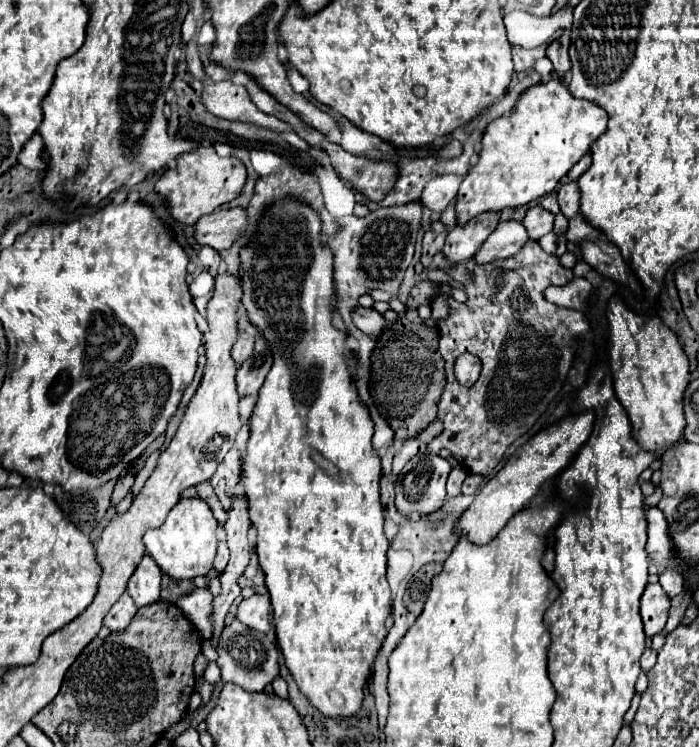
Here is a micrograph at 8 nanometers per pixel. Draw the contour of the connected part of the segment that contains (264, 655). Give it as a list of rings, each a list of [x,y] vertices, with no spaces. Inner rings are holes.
[[[237,620],[231,626],[223,628],[217,652],[219,652],[217,666],[221,668],[221,680],[233,682],[247,692],[263,692],[265,686],[271,684],[279,676],[279,662],[277,662],[275,644],[269,642],[265,634],[251,630],[249,626],[241,624]]]

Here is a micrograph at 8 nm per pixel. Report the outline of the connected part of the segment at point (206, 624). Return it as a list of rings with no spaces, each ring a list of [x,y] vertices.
[[[195,588],[191,594],[177,600],[177,606],[201,634],[201,638],[209,640],[212,637],[213,594],[207,588]]]

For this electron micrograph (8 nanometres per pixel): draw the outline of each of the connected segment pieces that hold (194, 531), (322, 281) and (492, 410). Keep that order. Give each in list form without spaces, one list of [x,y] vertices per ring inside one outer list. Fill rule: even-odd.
[[[187,498],[169,512],[163,526],[147,530],[143,542],[147,546],[147,554],[165,574],[175,580],[191,580],[195,576],[205,576],[213,568],[213,558],[217,554],[217,526],[219,524],[205,500]]]
[[[285,196],[281,200],[275,200],[269,204],[261,218],[255,234],[251,236],[253,242],[245,244],[241,248],[241,288],[243,288],[243,308],[247,310],[249,322],[263,334],[263,338],[269,342],[269,350],[273,354],[273,366],[259,390],[253,416],[249,420],[249,440],[247,450],[243,458],[243,472],[241,472],[241,486],[243,494],[249,502],[249,518],[251,524],[257,528],[257,556],[259,566],[265,572],[265,582],[271,596],[273,606],[273,624],[277,632],[277,642],[281,646],[281,652],[285,656],[285,666],[289,668],[291,676],[295,678],[301,692],[309,698],[309,702],[327,716],[351,716],[361,708],[363,702],[363,686],[367,684],[367,678],[371,674],[375,656],[381,648],[383,638],[387,636],[387,614],[391,610],[391,590],[385,578],[387,568],[387,548],[389,542],[383,532],[383,504],[379,498],[379,478],[381,478],[381,460],[377,458],[377,452],[373,450],[371,438],[373,438],[373,420],[369,418],[369,408],[361,402],[355,378],[357,378],[357,360],[353,352],[347,348],[345,340],[347,334],[331,324],[335,306],[331,304],[335,298],[335,286],[333,286],[333,254],[329,246],[321,242],[321,218],[311,206],[301,202],[299,198]]]
[[[527,244],[521,254],[489,262],[485,266],[479,266],[475,260],[467,260],[459,266],[451,266],[447,274],[465,286],[467,302],[459,304],[455,300],[449,300],[451,312],[447,320],[439,324],[439,352],[445,360],[447,384],[441,394],[437,418],[445,424],[445,430],[435,440],[431,440],[429,450],[439,454],[441,448],[447,448],[465,470],[489,476],[503,458],[505,450],[539,420],[539,416],[559,394],[577,350],[577,344],[573,344],[573,340],[589,330],[589,322],[583,312],[565,310],[545,300],[545,288],[565,286],[573,280],[573,272],[563,268],[559,264],[559,258],[547,254],[539,244]],[[465,352],[475,354],[483,366],[479,380],[471,388],[461,386],[453,374],[455,360]]]

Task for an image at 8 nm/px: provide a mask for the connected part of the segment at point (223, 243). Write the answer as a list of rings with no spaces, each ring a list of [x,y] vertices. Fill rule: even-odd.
[[[245,208],[215,210],[197,220],[193,226],[193,238],[199,246],[211,246],[215,250],[227,250],[235,238],[247,228]]]

